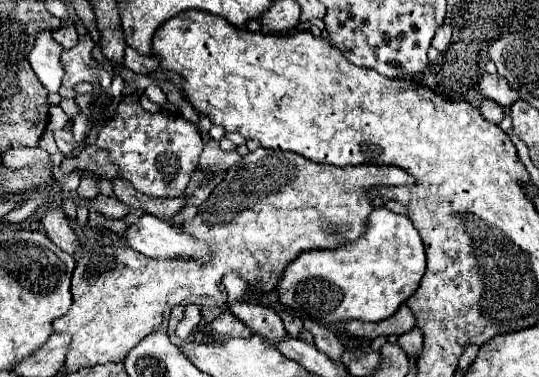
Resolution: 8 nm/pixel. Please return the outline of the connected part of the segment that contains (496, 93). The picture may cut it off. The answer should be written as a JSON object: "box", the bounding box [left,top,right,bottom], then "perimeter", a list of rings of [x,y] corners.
{"box":[479,74,519,108],"perimeter":[[[483,74],[479,88],[481,88],[481,94],[483,94],[485,98],[495,100],[495,102],[497,102],[499,106],[503,106],[503,108],[505,108],[505,106],[511,106],[513,102],[519,100],[517,90],[513,90],[513,88],[509,86],[509,82],[507,82],[503,76],[499,76],[499,74]]]}

